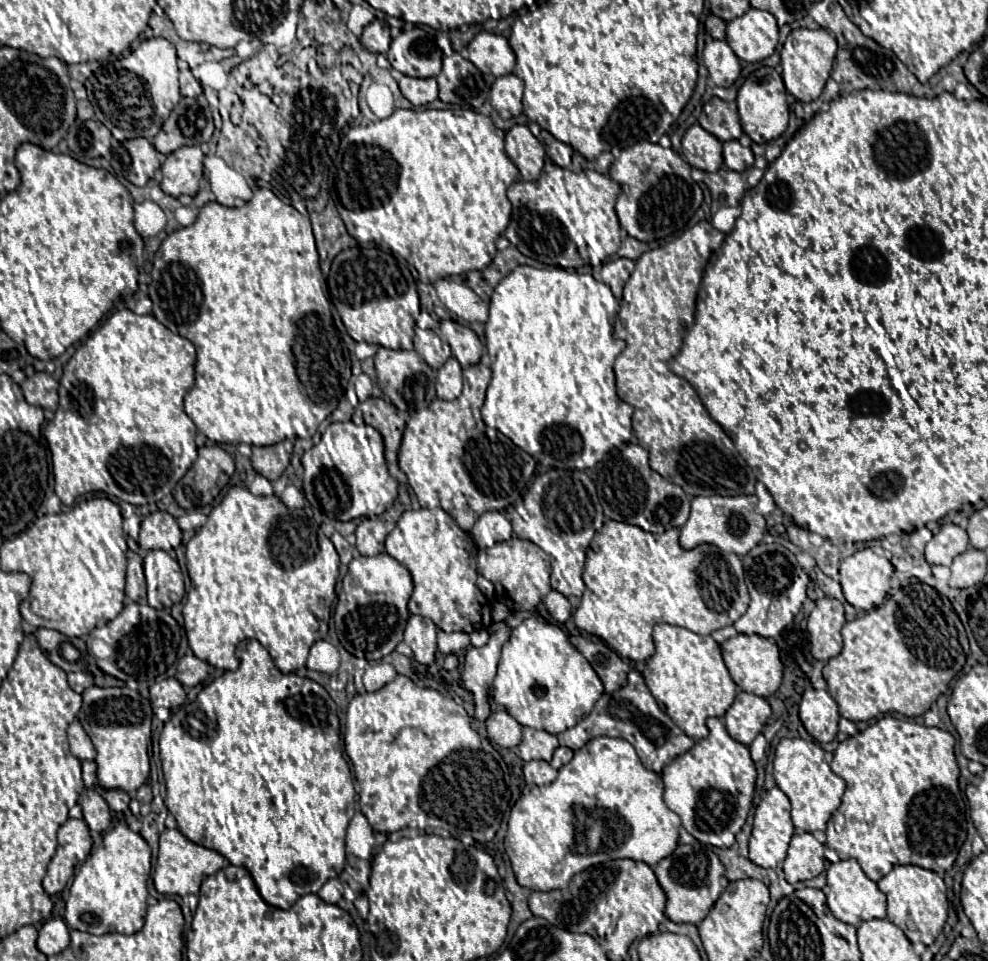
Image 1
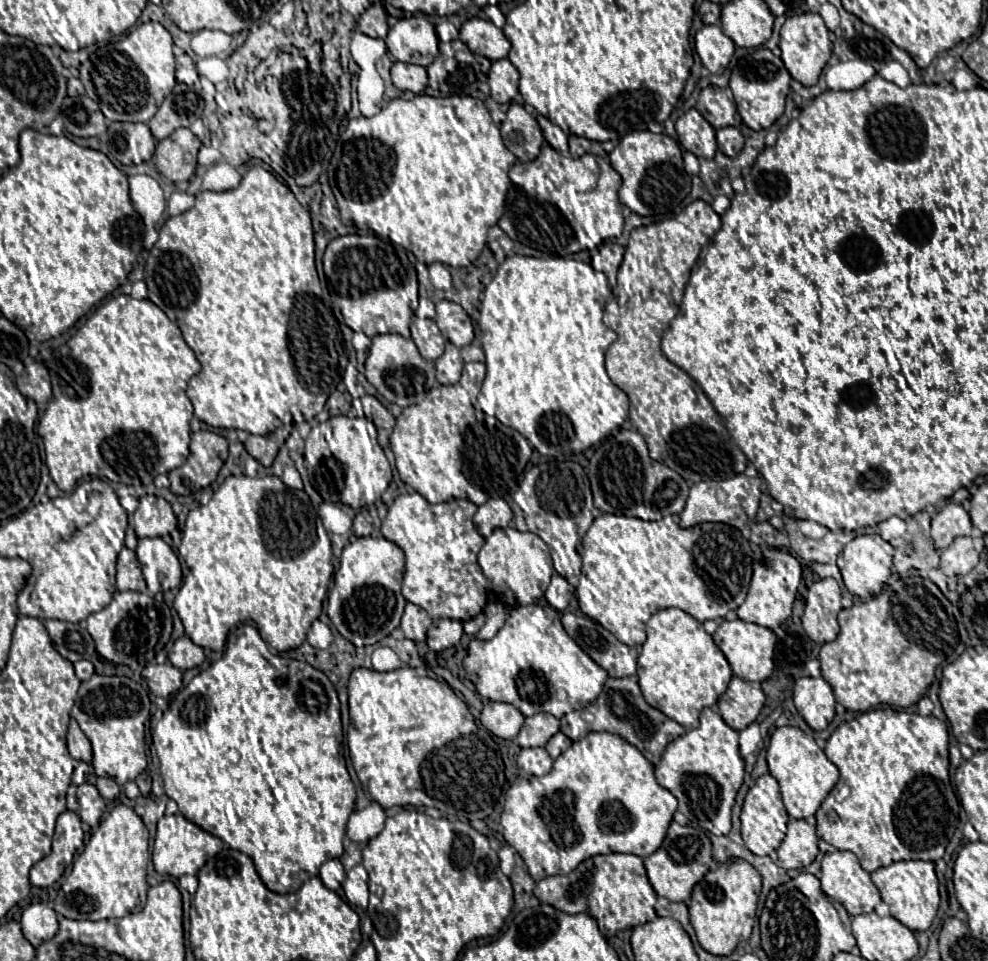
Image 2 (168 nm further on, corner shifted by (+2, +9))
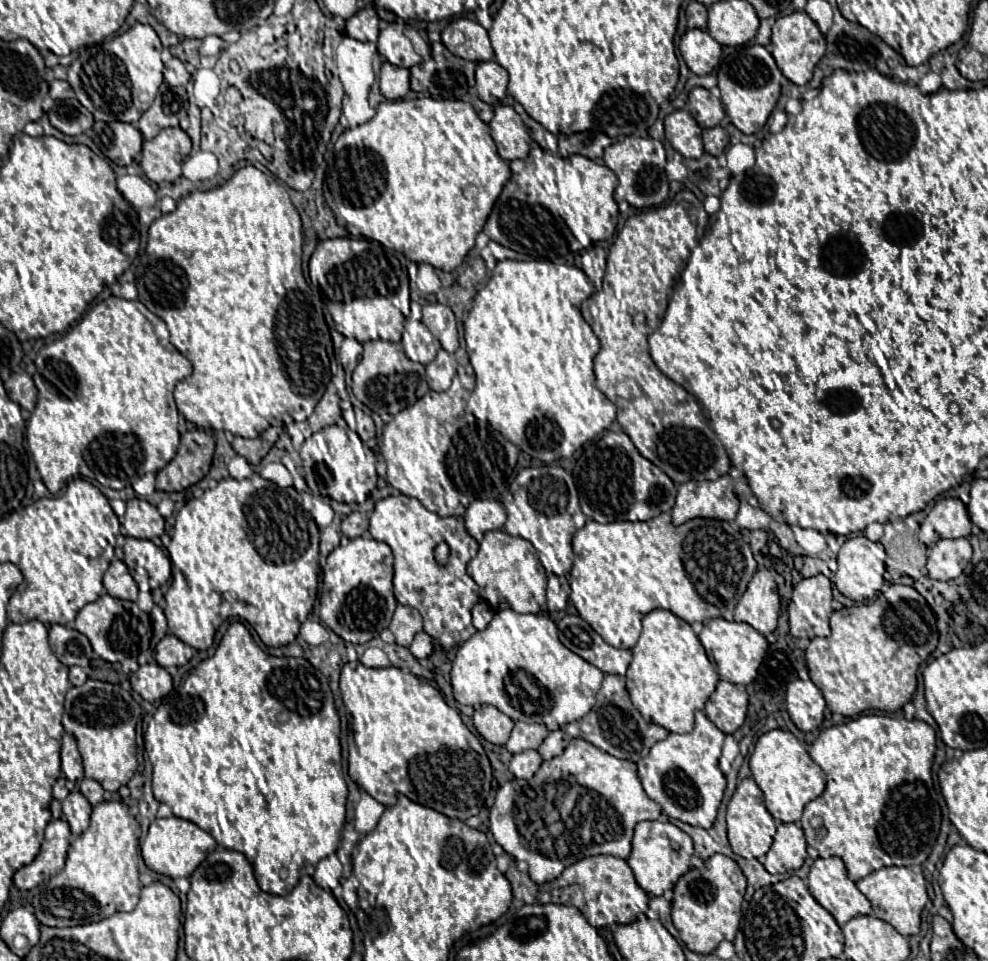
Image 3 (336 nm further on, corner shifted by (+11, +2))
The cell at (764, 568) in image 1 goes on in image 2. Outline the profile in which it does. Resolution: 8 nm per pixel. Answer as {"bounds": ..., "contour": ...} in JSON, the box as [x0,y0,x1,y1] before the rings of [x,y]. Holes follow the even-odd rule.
{"bounds":[737,546,801,628],"contour":[[[757,546],[753,552],[753,578],[745,602],[737,608],[737,616],[745,622],[753,622],[765,628],[775,628],[791,616],[793,602],[797,598],[797,588],[801,584],[801,564],[795,556],[785,550],[771,546]]]}

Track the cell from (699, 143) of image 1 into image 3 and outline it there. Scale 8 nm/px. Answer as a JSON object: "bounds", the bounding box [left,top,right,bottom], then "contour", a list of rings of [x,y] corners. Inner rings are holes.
{"bounds":[664,109,704,159],"contour":[[[676,109],[664,119],[666,139],[686,159],[698,159],[704,153],[702,129],[686,109]]]}

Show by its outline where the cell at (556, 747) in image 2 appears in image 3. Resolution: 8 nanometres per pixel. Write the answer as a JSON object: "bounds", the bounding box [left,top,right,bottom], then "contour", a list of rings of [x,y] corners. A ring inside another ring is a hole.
{"bounds":[538,729,568,761],"contour":[[[558,729],[558,731],[550,731],[550,735],[544,739],[544,743],[538,747],[538,753],[542,755],[544,761],[550,761],[554,757],[558,757],[568,745],[568,735]]]}

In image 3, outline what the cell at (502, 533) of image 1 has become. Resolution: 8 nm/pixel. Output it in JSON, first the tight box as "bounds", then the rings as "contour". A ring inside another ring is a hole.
{"bounds":[464,499,506,541],"contour":[[[478,499],[478,501],[472,501],[468,505],[464,521],[466,521],[468,533],[476,541],[480,541],[486,531],[494,531],[494,529],[504,527],[506,509],[504,509],[502,503],[498,503],[494,499],[484,499],[484,501]]]}

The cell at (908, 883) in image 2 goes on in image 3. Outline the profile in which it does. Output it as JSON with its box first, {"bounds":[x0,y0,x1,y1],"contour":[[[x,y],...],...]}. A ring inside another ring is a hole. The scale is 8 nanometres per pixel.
{"bounds":[856,867,928,937],"contour":[[[882,867],[880,871],[874,871],[864,879],[860,879],[856,885],[870,901],[874,915],[878,919],[890,923],[904,937],[920,933],[920,913],[928,901],[926,881],[920,871],[910,867]]]}

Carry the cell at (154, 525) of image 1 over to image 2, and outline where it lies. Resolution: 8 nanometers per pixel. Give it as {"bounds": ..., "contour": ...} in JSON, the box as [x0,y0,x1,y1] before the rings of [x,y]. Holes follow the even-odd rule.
{"bounds":[133,496,177,538],"contour":[[[141,496],[139,498],[139,508],[133,514],[133,530],[139,538],[165,538],[171,532],[177,530],[177,517],[171,510],[171,504],[165,498],[159,496]]]}

